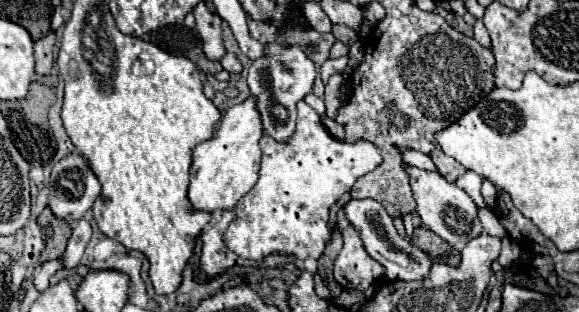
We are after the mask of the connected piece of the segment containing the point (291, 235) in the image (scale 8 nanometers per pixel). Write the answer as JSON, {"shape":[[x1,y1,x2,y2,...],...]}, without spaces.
{"shape":[[299,102,297,108,299,108,297,128,287,142,275,142,273,138,267,138,267,134,263,134,261,138,263,160,261,160,259,180,235,206,235,218,225,232,225,246,241,258,259,262,265,256,283,254,283,256,295,256,299,260,305,258,317,260,323,254,331,236,327,224,331,204,335,204,345,192,349,192,359,176,375,170,381,164,381,152,375,144,365,140,359,140,355,144,337,140,327,132,327,128,321,124,321,118,309,104]]}

